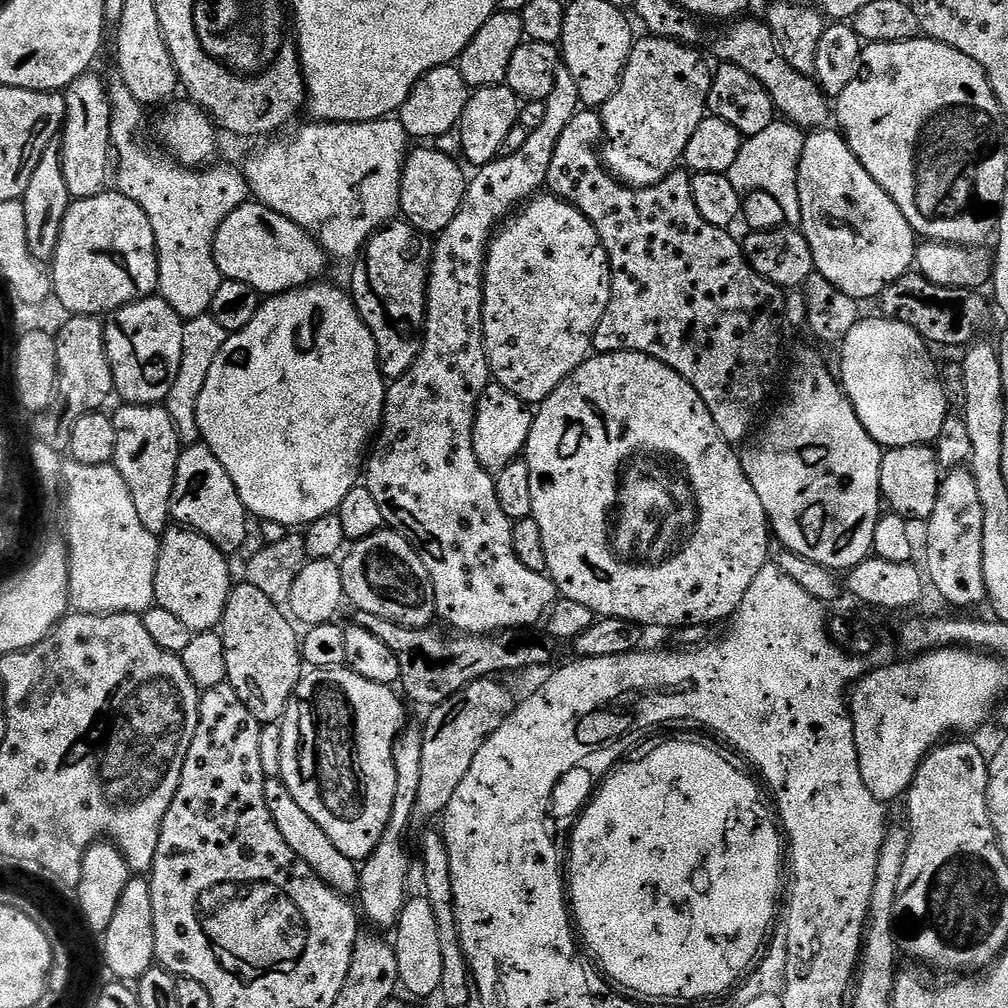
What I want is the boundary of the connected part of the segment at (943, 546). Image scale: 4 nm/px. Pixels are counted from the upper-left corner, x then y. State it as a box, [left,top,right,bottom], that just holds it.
[926,467,986,610]

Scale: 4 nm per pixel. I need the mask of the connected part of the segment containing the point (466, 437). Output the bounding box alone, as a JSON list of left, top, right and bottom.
[366,66,582,636]

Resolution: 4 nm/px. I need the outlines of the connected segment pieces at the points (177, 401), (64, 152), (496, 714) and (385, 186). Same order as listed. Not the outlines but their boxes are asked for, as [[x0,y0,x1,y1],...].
[[166,315,229,445],[58,70,114,200],[415,678,518,817],[242,118,410,260]]

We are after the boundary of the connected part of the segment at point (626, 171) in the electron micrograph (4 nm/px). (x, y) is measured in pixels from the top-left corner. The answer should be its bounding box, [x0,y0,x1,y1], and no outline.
[599,36,713,188]

